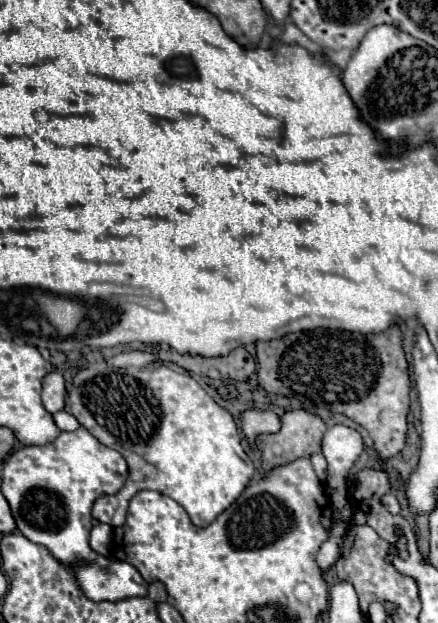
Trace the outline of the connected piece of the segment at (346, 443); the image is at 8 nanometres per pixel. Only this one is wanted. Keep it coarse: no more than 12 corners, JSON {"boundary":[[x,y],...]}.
{"boundary":[[334,424],[322,438],[332,506],[348,504],[346,484],[362,436]]}

